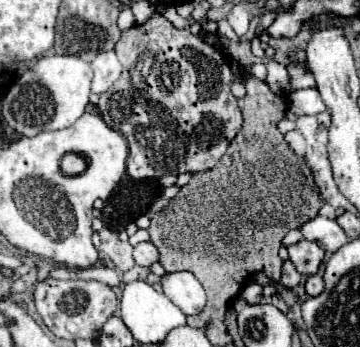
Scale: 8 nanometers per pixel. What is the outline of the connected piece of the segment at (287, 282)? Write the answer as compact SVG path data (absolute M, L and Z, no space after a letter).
M284 261L284 267L282 267L282 279L280 283L288 289L294 289L298 283L300 283L300 273L294 269L294 265L290 261Z

